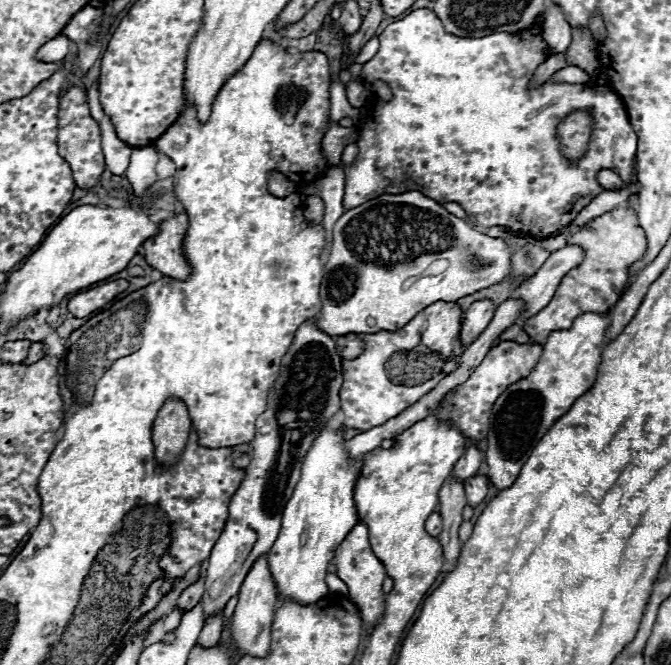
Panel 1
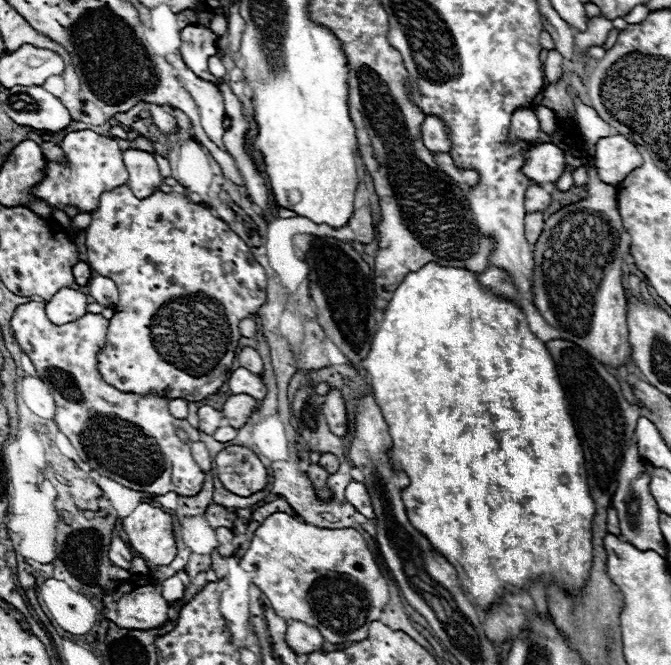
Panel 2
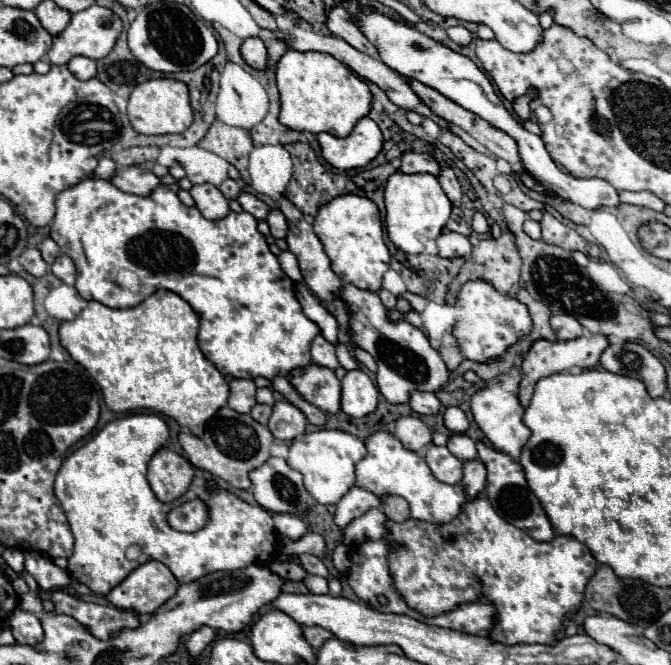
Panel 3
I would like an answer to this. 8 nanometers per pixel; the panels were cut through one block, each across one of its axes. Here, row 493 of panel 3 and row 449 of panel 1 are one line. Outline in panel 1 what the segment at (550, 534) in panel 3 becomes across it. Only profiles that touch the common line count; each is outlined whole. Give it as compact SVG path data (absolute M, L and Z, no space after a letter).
M586 312L574 320L574 326L570 330L554 330L546 340L542 356L534 370L526 378L506 388L502 396L498 396L492 408L492 430L488 432L486 450L488 476L498 490L508 488L516 480L522 464L528 460L530 452L554 424L554 420L568 412L570 406L592 388L604 348L604 332L608 328L608 322L610 320L604 314Z

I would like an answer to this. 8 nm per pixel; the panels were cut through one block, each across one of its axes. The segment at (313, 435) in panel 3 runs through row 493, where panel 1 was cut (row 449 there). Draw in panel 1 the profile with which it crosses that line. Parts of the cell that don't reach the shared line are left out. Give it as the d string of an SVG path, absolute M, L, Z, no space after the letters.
M322 428L304 456L300 482L284 508L280 534L268 552L268 564L278 586L280 600L292 598L300 604L312 604L328 594L328 586L324 582L326 568L334 558L338 544L358 524L352 498L356 480L358 468L356 462L346 456L342 428Z

